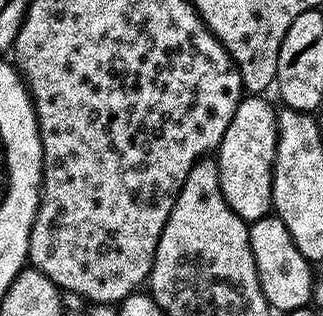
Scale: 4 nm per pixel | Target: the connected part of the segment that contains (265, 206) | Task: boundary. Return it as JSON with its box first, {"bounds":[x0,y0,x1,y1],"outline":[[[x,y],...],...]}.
{"bounds":[214,94,278,222],"outline":[[[248,94],[241,99],[238,110],[234,110],[234,118],[230,126],[226,126],[226,134],[222,134],[222,142],[214,153],[222,198],[230,202],[230,210],[234,210],[238,218],[249,222],[272,212],[272,175],[278,150],[278,112],[264,99],[260,94]]]}

